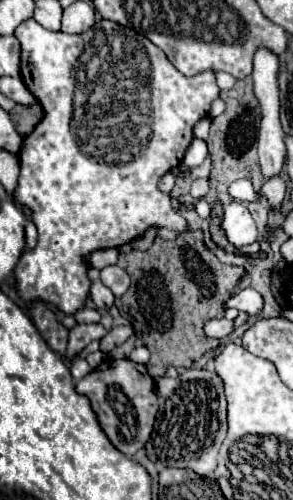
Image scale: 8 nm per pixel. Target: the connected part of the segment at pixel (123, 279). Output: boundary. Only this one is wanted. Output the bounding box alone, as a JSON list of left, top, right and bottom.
[101,266,129,296]

